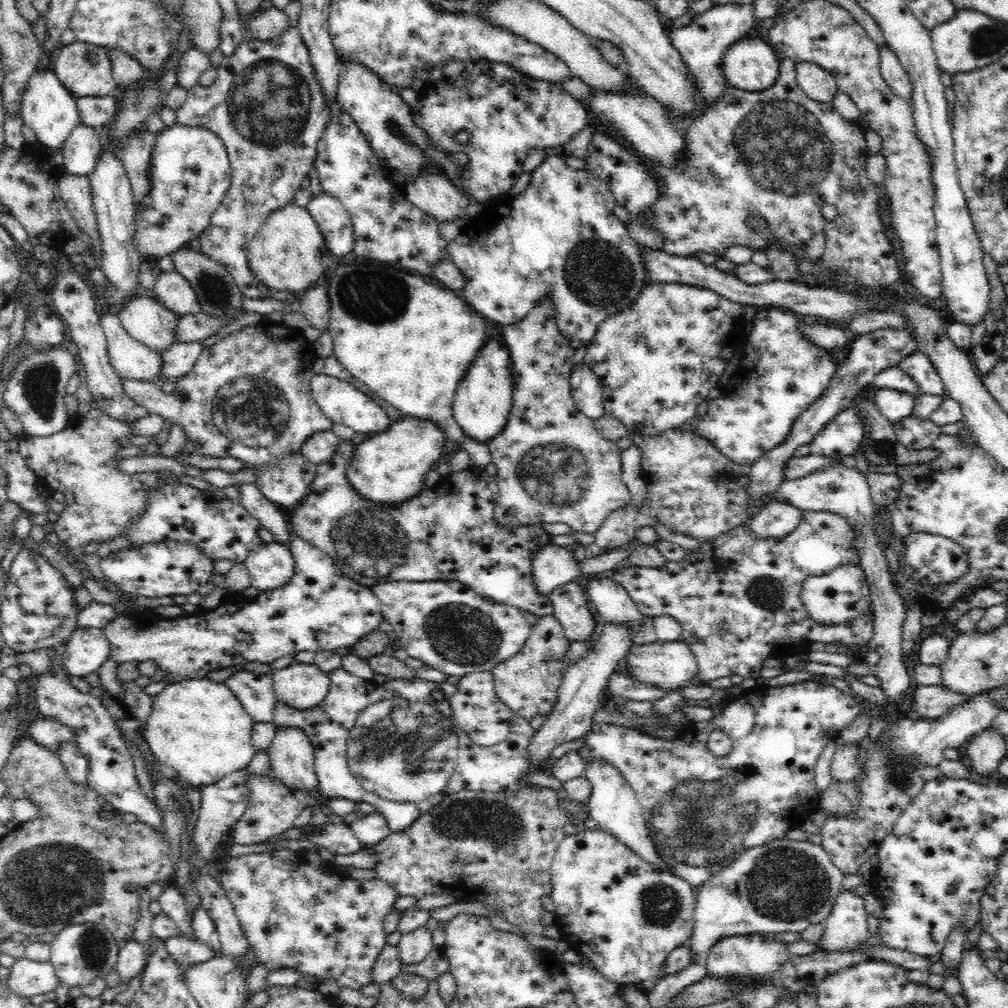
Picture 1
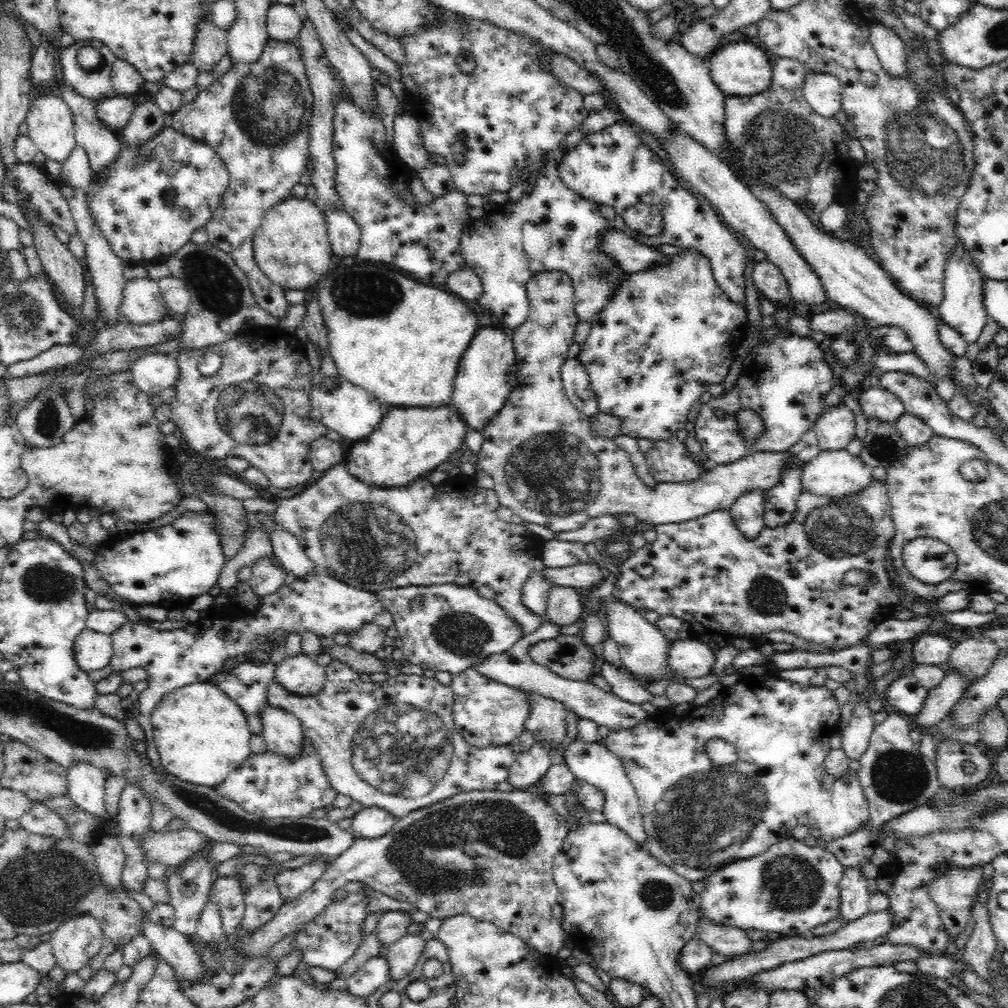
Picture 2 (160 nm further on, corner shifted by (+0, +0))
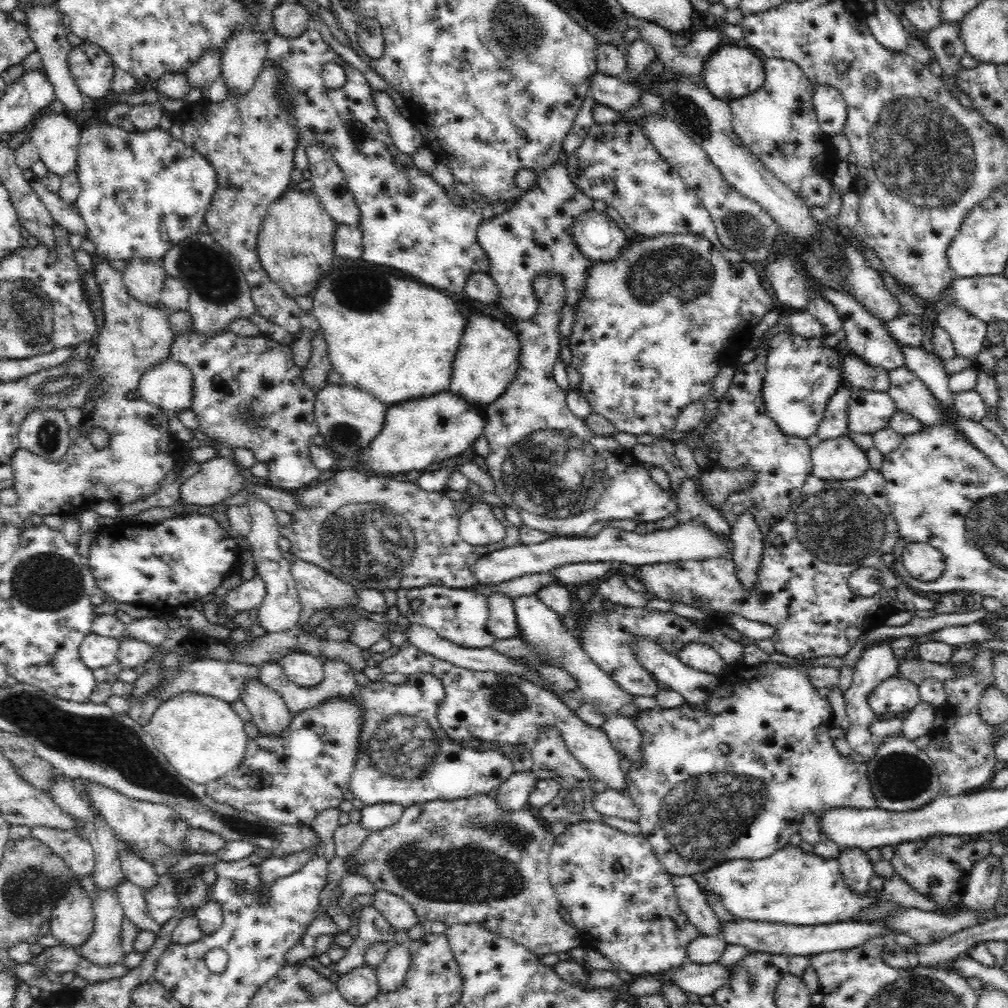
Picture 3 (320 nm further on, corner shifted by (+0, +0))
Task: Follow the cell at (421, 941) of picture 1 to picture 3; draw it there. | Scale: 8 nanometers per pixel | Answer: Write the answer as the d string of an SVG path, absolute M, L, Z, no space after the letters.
M406 944L390 945L384 960L375 968L378 992L396 992L406 978L408 966L410 966L410 953Z

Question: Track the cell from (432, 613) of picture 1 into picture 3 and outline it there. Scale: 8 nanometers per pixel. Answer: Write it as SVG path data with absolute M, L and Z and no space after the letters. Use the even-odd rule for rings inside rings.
M434 585L413 589L399 588L397 595L399 614L405 614L411 624L429 628L452 644L466 648L484 648L495 640L486 628L490 617L490 603L484 595L476 594L470 589L451 589ZM414 600L420 601L416 608L411 606Z

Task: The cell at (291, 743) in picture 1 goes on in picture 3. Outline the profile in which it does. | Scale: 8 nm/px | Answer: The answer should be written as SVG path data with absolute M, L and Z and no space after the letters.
M258 678L249 679L241 688L239 700L252 715L252 727L257 727L262 735L281 736L288 729L292 716L284 700Z

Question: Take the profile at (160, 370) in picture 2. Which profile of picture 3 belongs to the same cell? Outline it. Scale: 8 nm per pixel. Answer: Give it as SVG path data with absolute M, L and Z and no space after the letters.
M165 360L147 370L139 382L139 393L148 402L171 416L191 410L193 403L193 374L181 362Z

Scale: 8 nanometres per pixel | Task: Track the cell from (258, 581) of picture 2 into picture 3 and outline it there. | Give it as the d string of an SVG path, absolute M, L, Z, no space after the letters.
M256 575L250 580L243 581L238 587L229 590L222 597L222 602L231 606L237 613L253 612L266 594L264 581L260 581L260 575Z

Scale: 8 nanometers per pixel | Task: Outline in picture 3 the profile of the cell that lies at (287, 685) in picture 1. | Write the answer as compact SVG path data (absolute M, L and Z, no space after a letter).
M303 651L286 654L280 660L280 666L284 669L288 681L304 689L320 684L326 668L326 665L318 662L318 658Z

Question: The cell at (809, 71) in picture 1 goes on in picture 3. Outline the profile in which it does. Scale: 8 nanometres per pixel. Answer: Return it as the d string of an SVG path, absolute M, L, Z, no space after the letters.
M815 85L813 107L822 133L830 136L843 132L847 119L847 104L838 90Z

